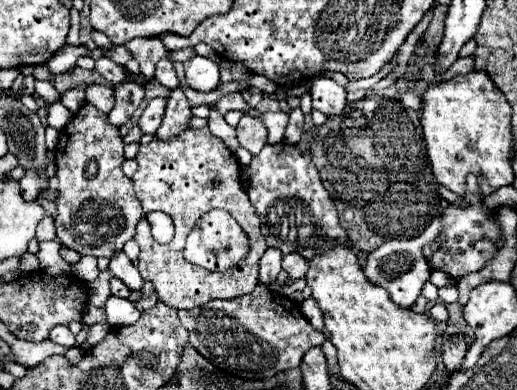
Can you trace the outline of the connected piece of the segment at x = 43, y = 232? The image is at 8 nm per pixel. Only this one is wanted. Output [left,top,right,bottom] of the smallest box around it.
[36,216,56,240]

